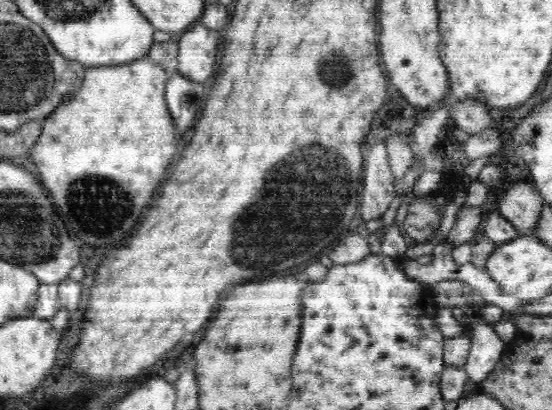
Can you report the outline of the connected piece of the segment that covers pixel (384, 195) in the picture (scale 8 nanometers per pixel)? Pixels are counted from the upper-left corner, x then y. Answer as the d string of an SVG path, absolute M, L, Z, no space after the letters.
M385 140L372 146L364 165L364 181L360 197L362 197L361 213L363 222L379 220L394 201L395 175L388 163L388 152Z

